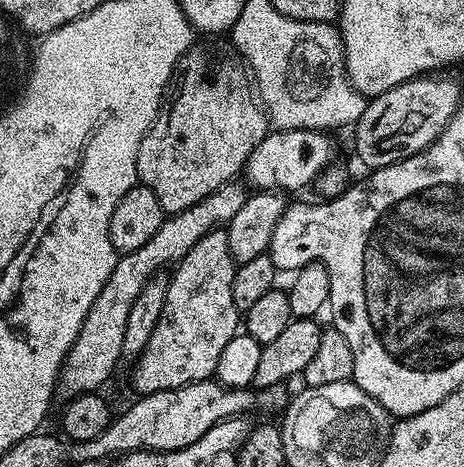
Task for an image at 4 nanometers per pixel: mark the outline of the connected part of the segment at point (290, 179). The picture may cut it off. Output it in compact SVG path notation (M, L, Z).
M280 129L268 131L253 147L245 166L246 184L255 191L303 189L336 160L335 141L330 132L317 129Z

